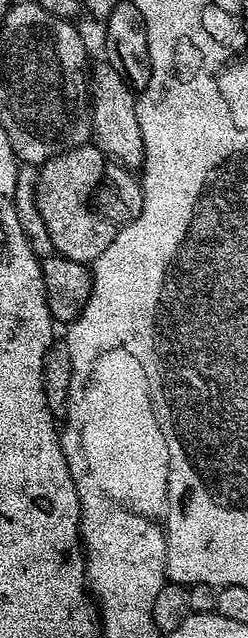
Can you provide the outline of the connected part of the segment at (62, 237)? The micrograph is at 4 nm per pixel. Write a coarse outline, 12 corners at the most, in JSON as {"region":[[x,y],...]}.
{"region":[[84,145],[38,168],[56,252],[94,264],[116,224],[91,208],[105,156]]}

